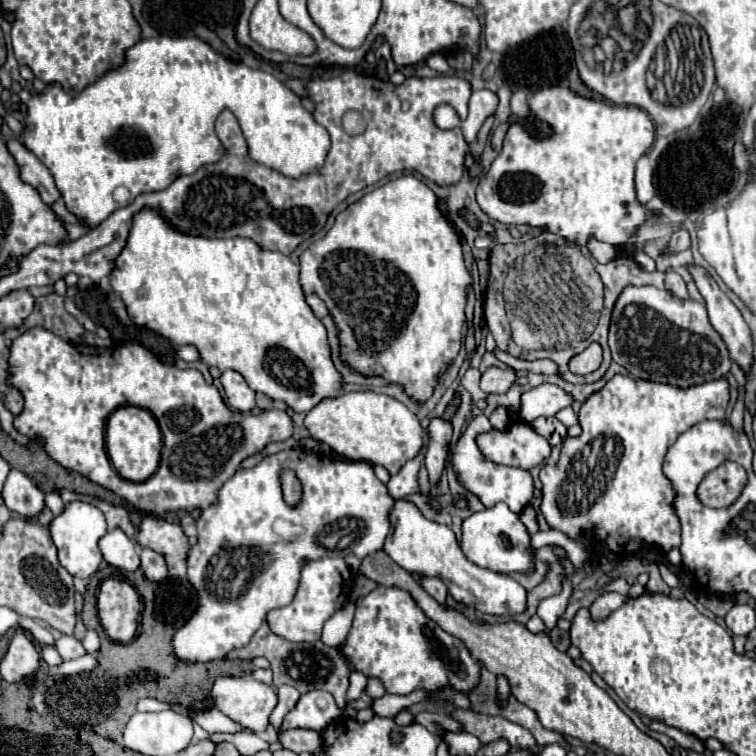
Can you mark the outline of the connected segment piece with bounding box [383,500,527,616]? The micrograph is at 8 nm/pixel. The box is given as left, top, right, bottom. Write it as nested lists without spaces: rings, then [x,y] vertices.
[[[395,500],[395,508],[391,510],[391,534],[387,536],[387,542],[383,546],[383,550],[401,566],[405,568],[407,572],[415,574],[415,576],[435,576],[439,580],[445,582],[449,594],[463,606],[471,606],[479,612],[485,612],[485,614],[493,614],[493,616],[515,616],[515,614],[521,614],[527,610],[527,590],[517,582],[513,580],[511,576],[507,574],[497,574],[497,572],[491,572],[491,570],[485,570],[485,568],[479,568],[477,564],[469,562],[461,548],[459,548],[459,542],[453,534],[453,530],[449,526],[443,526],[443,524],[437,524],[437,522],[431,522],[427,518],[421,516],[421,512],[407,500]]]

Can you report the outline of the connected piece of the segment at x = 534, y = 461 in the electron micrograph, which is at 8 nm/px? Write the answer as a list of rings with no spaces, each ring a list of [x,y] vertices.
[[[511,420],[509,430],[489,430],[477,436],[477,446],[485,460],[495,464],[515,466],[515,468],[535,468],[543,464],[549,454],[549,442],[539,436],[531,424],[521,420]]]

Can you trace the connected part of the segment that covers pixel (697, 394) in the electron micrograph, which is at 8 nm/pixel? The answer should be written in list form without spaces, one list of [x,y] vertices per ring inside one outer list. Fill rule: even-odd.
[[[615,374],[601,390],[593,392],[585,402],[583,408],[579,412],[579,420],[581,420],[581,428],[583,434],[579,438],[565,438],[563,446],[561,446],[561,458],[557,462],[557,466],[543,466],[541,468],[541,482],[543,482],[543,502],[541,502],[541,514],[545,516],[545,520],[549,522],[551,528],[555,530],[563,530],[569,538],[573,540],[581,540],[581,536],[585,534],[585,538],[593,544],[593,536],[597,536],[611,552],[623,556],[623,552],[627,554],[635,554],[643,544],[657,544],[663,550],[671,550],[675,546],[681,544],[681,526],[679,526],[679,518],[675,514],[673,508],[673,500],[675,500],[675,488],[671,484],[671,480],[663,474],[661,466],[665,460],[665,454],[669,450],[669,446],[677,440],[677,436],[685,430],[689,430],[691,426],[695,426],[701,420],[723,420],[725,418],[725,410],[729,404],[729,382],[727,378],[719,378],[713,382],[705,382],[705,384],[697,384],[697,386],[689,386],[689,388],[679,388],[679,386],[671,386],[671,384],[659,384],[659,382],[649,382],[649,380],[639,380],[639,378],[631,378],[631,376],[621,376]]]

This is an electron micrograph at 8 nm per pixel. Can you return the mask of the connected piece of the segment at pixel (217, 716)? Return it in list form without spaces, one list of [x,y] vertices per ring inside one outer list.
[[[217,708],[193,712],[193,720],[199,722],[209,734],[215,734],[215,732],[235,734],[235,732],[241,732],[243,730],[243,726],[239,726],[237,722],[233,722],[231,718],[227,718],[225,714],[221,714]]]

